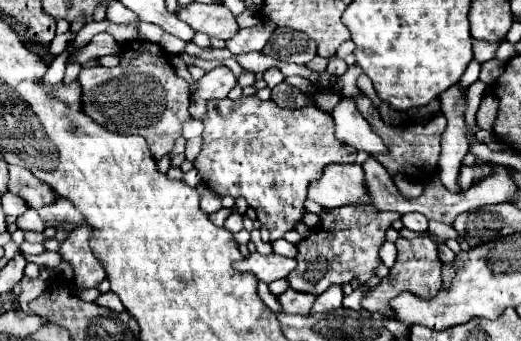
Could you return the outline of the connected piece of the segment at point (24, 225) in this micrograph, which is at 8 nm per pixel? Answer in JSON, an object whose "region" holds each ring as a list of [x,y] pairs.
{"region":[[[27,209],[27,213],[17,219],[17,225],[19,225],[19,229],[23,229],[23,231],[31,229],[31,231],[39,231],[39,233],[45,231],[45,227],[47,227],[47,223],[37,215],[35,209]]]}

